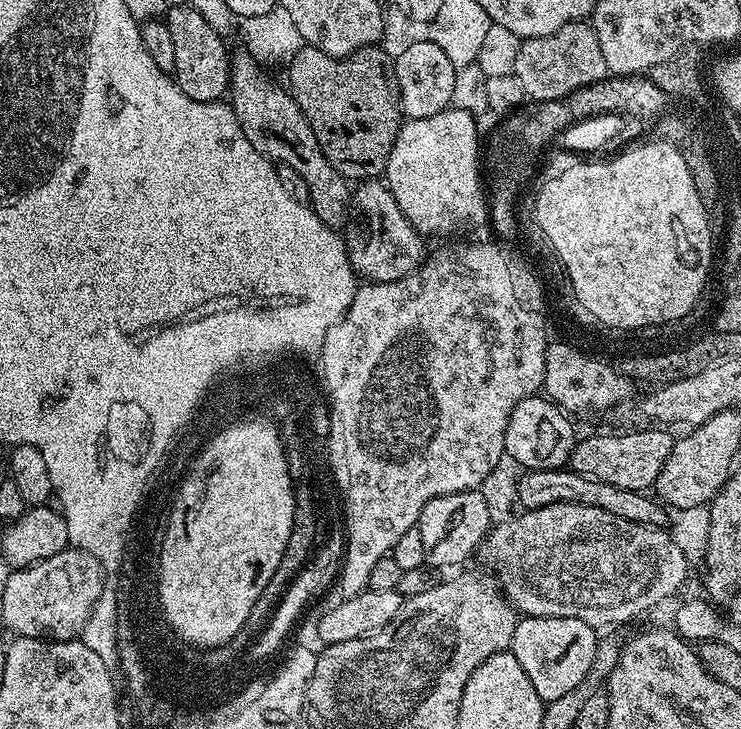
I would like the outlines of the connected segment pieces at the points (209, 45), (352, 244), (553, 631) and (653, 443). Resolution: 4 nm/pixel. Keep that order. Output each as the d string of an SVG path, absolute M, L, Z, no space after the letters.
M187 3L169 7L166 13L166 23L170 30L171 42L174 45L174 79L176 85L186 94L186 98L198 102L220 100L229 91L228 69L230 67L230 51L225 37L219 36L198 14L198 10L189 8Z
M379 179L355 185L350 196L350 223L347 228L346 247L352 271L365 281L381 284L406 278L406 274L414 271L425 259L425 237L412 227L402 210L398 210L398 202L394 202L387 183Z
M524 616L517 619L510 651L518 658L522 670L526 670L526 678L530 678L534 690L538 690L538 698L547 702L562 698L562 694L574 690L586 678L597 643L597 629L578 618Z
M646 426L637 432L628 432L625 436L588 436L577 439L576 448L572 452L570 467L578 474L586 474L590 478L598 478L598 482L606 482L610 486L618 486L618 490L634 490L647 493L662 474L662 466L666 466L666 458L670 458L670 450L674 436L660 426Z

